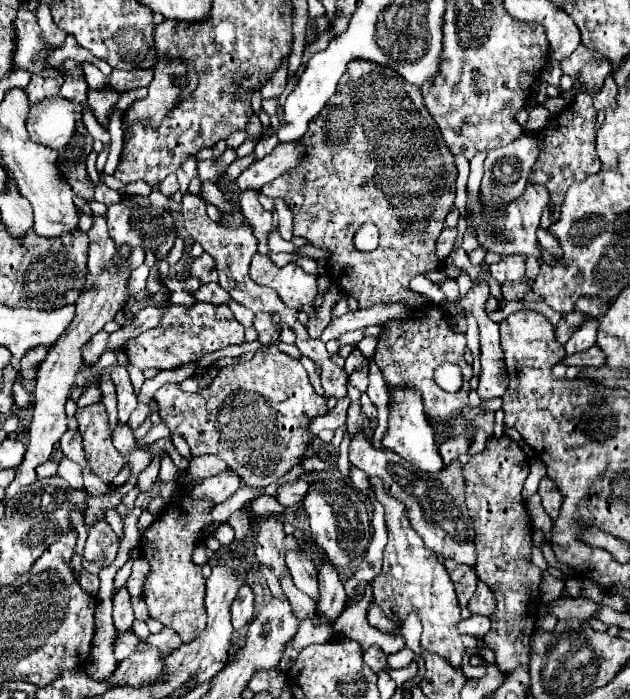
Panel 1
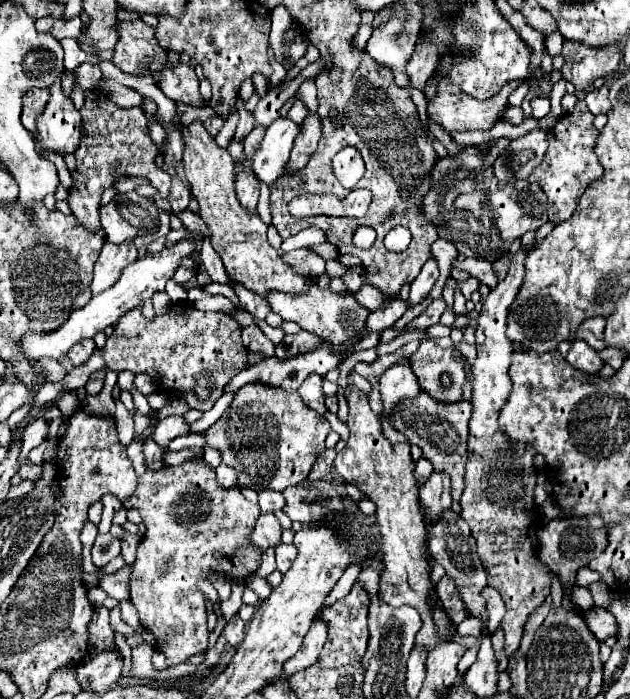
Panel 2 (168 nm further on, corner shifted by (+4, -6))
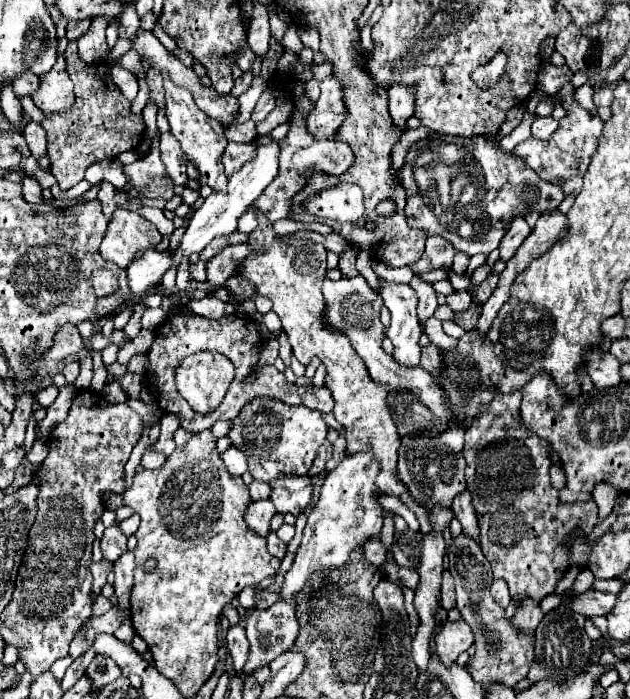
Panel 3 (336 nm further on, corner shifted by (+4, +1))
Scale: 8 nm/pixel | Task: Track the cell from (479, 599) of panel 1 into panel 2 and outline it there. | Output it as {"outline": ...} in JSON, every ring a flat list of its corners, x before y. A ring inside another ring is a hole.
{"outline":[[492,587,484,589,484,599,486,599,486,607,488,607,488,629,494,633,506,613,506,607,504,607,500,593]]}

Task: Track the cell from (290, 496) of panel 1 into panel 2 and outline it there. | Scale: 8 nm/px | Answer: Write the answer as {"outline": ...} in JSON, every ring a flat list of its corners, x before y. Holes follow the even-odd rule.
{"outline":[[260,491,258,493,258,505,260,505,262,513,280,511,284,507,284,495,278,491]]}

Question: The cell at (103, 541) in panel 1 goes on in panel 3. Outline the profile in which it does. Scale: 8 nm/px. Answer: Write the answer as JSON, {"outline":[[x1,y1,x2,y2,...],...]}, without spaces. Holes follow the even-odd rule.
{"outline":[[118,524,110,526,104,530,104,536,102,536,102,542,100,542,100,548,102,548,102,554,106,560,118,560,118,556,126,550,126,534,120,530]]}

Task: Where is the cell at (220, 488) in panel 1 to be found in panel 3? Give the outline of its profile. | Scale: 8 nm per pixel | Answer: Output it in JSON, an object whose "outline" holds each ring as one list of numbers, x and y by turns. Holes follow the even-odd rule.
{"outline":[[228,448,224,454,222,454,222,460,228,468,228,472,232,472,232,476,242,476,246,470,248,470,248,462,246,462,246,456,238,450,238,448]]}

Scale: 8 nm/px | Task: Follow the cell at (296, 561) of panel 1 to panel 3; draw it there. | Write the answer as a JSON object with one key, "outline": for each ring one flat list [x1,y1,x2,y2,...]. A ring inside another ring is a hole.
{"outline":[[270,532,268,536,266,536,266,540,268,540,268,552,272,554,272,556,276,556,276,558,284,558,284,554,286,554,286,544,278,538,278,534,274,534,274,532]]}

